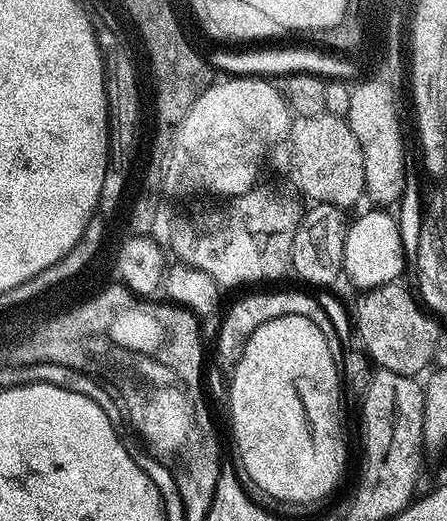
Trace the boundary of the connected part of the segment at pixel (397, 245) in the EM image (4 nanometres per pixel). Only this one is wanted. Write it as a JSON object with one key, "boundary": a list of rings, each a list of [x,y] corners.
{"boundary":[[[369,209],[357,220],[348,224],[343,245],[344,278],[350,279],[357,289],[368,289],[398,282],[405,271],[407,256],[403,249],[403,241],[399,233],[396,218],[385,209]]]}

